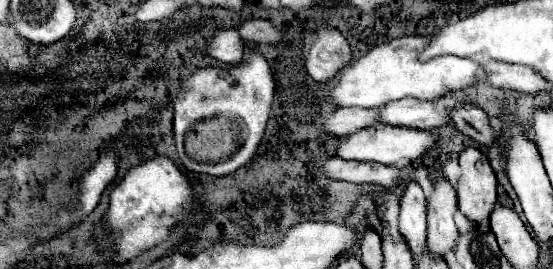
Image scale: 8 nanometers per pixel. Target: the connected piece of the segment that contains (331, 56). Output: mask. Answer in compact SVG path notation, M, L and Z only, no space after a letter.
M322 28L308 52L306 70L316 82L330 80L352 58L350 44L336 28Z

